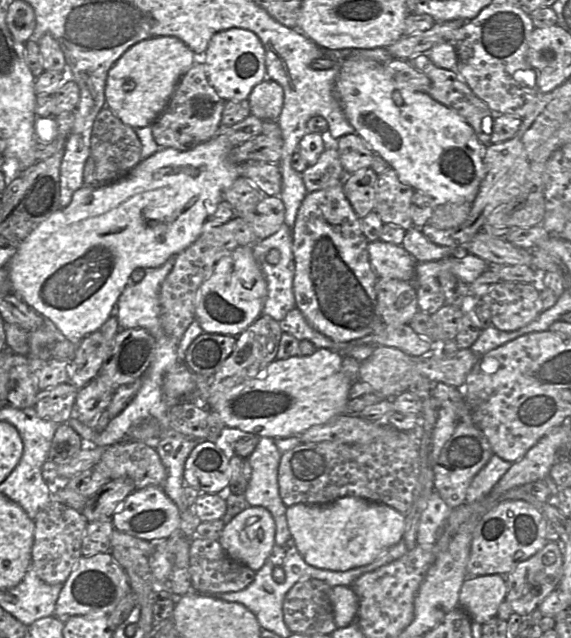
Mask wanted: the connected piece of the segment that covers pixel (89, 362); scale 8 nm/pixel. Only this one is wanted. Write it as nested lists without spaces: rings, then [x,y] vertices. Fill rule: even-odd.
[[[109,318],[96,331],[85,336],[78,344],[68,366],[68,382],[78,390],[99,373],[114,337],[120,330],[118,319]]]

